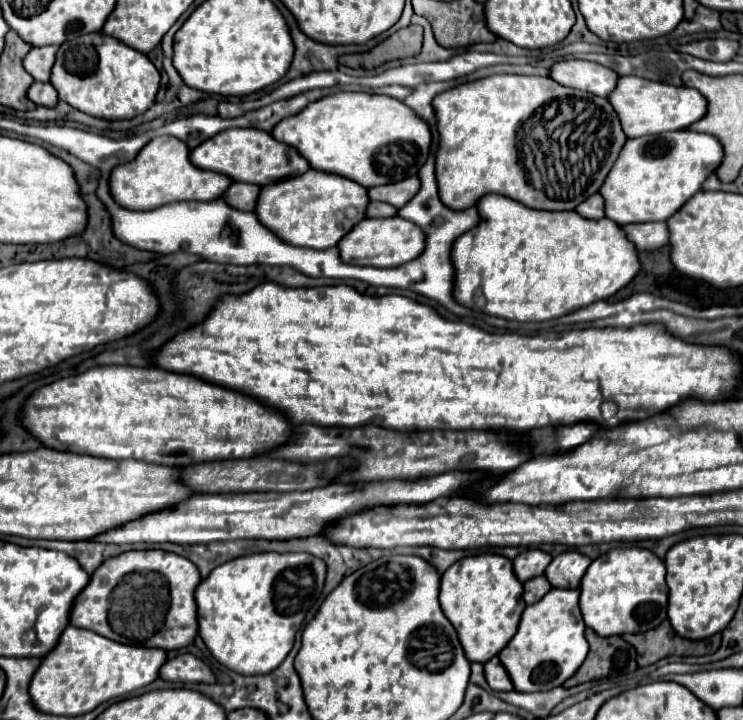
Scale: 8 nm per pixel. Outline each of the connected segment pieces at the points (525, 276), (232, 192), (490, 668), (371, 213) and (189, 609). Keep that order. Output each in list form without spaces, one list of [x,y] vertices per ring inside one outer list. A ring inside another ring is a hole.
[[[489,194],[483,196],[477,204],[479,208],[479,216],[481,222],[465,232],[463,236],[457,238],[457,242],[453,244],[453,266],[455,266],[455,300],[463,306],[469,306],[473,310],[491,314],[491,316],[499,316],[505,320],[517,320],[517,322],[545,322],[551,318],[559,318],[563,314],[569,314],[573,310],[579,310],[581,306],[589,306],[597,300],[605,300],[613,294],[617,294],[623,286],[627,286],[641,270],[641,262],[639,262],[639,252],[637,248],[629,242],[627,234],[621,230],[621,226],[609,218],[601,218],[601,220],[587,220],[581,218],[581,214],[577,212],[545,212],[545,210],[533,210],[527,206],[521,206],[521,202],[513,202],[511,198],[505,196],[497,196],[497,194]]]
[[[233,182],[229,186],[229,190],[223,194],[223,198],[227,200],[229,206],[237,208],[237,210],[255,210],[257,204],[257,196],[259,196],[261,186],[257,184],[243,184],[243,182]]]
[[[497,656],[491,658],[489,662],[485,662],[483,668],[485,668],[485,678],[487,678],[487,684],[491,686],[491,690],[513,690],[511,680]]]
[[[371,202],[367,208],[367,216],[369,218],[387,218],[387,216],[395,216],[397,208],[383,204],[383,202]]]
[[[131,550],[119,554],[117,558],[107,558],[89,578],[89,584],[77,594],[69,624],[85,630],[93,630],[109,640],[129,644],[129,646],[147,646],[147,648],[163,648],[177,650],[189,646],[197,636],[197,606],[193,600],[193,592],[201,582],[197,566],[183,556],[163,550]]]

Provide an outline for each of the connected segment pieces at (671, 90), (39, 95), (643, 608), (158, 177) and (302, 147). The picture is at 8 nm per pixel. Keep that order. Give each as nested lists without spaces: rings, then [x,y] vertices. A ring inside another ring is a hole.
[[[621,76],[617,88],[609,96],[609,102],[619,114],[623,132],[629,138],[683,130],[701,120],[707,112],[707,100],[699,90],[687,86],[669,86],[665,82],[649,82],[637,76]]]
[[[33,82],[27,90],[27,96],[37,106],[55,106],[57,104],[57,90],[49,82]]]
[[[613,548],[601,554],[585,572],[579,592],[583,620],[599,636],[647,632],[667,618],[665,564],[645,548]]]
[[[173,136],[153,138],[135,160],[113,168],[111,172],[111,194],[113,198],[129,210],[151,210],[163,204],[181,202],[181,200],[215,200],[227,186],[233,182],[219,172],[209,172],[193,166],[189,160],[189,146]]]
[[[337,92],[325,96],[309,104],[299,114],[281,120],[271,134],[279,142],[295,146],[299,154],[309,160],[311,168],[317,168],[321,172],[333,172],[349,180],[353,178],[353,182],[359,182],[365,188],[399,182],[401,178],[415,176],[425,164],[431,146],[431,128],[423,118],[417,118],[417,114],[413,114],[413,110],[409,110],[409,106],[405,106],[397,98],[369,92]]]

